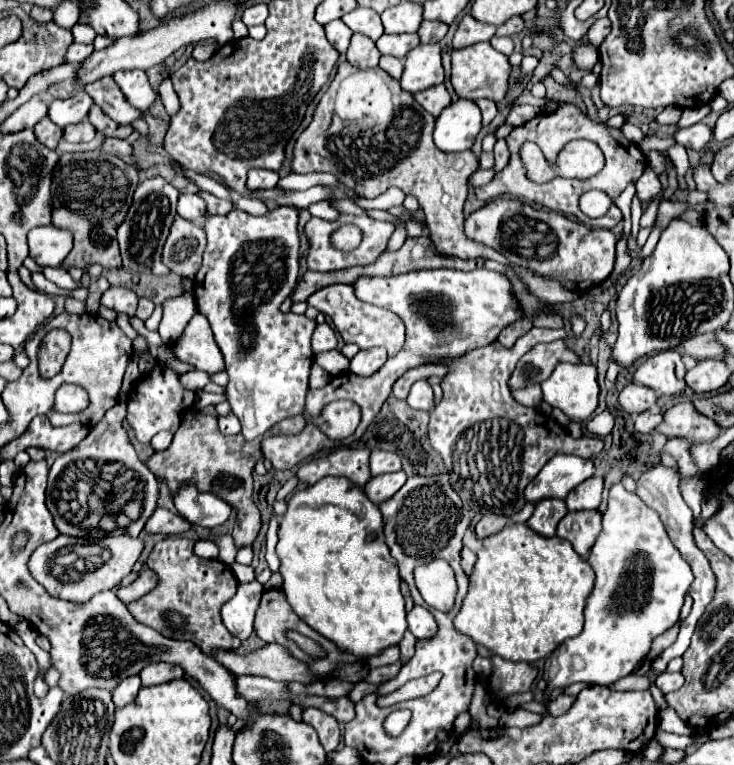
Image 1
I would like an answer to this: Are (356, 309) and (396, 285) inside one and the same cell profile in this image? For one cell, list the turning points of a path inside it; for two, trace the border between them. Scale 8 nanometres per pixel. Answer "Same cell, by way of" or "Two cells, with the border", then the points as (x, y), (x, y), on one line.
Two cells, with the border (352, 285), (357, 298), (369, 304), (390, 310), (403, 320), (406, 328), (406, 340), (403, 349), (396, 356), (390, 357)

